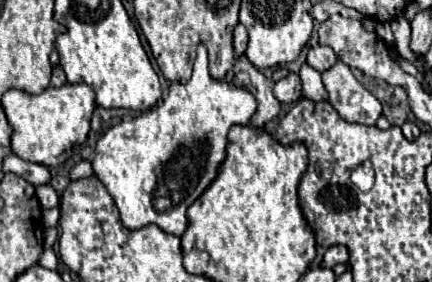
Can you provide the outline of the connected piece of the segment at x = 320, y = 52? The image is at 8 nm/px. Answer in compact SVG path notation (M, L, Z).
M316 45L310 47L308 51L308 65L314 67L316 71L326 71L328 67L332 67L332 63L336 63L336 53L332 47L328 45Z

